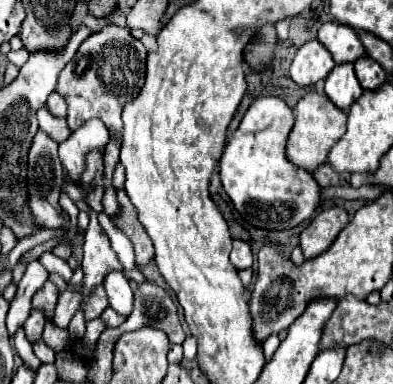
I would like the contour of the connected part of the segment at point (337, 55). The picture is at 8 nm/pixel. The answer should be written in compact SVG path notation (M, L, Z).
M323 23L319 27L319 43L331 53L335 63L355 63L365 55L357 33L341 23Z

